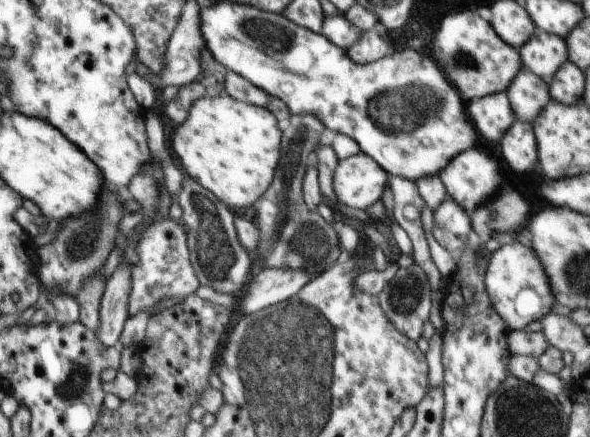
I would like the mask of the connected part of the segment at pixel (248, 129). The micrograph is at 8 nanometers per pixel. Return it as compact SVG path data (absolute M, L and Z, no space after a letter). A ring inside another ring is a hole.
M230 94L201 97L188 119L175 129L172 151L186 175L234 209L252 207L270 189L280 163L282 130L265 107L237 100Z

